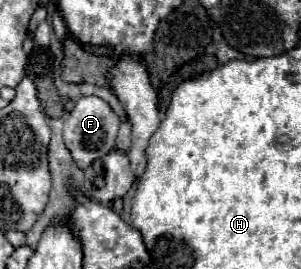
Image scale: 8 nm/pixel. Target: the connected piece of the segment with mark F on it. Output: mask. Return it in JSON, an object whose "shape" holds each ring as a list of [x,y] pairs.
{"shape":[[[88,95],[76,103],[68,121],[64,123],[64,141],[66,141],[66,147],[70,149],[74,161],[80,165],[80,169],[86,169],[96,157],[102,157],[104,153],[108,153],[114,147],[118,125],[120,125],[118,115],[112,111],[112,107],[102,97]]]}

